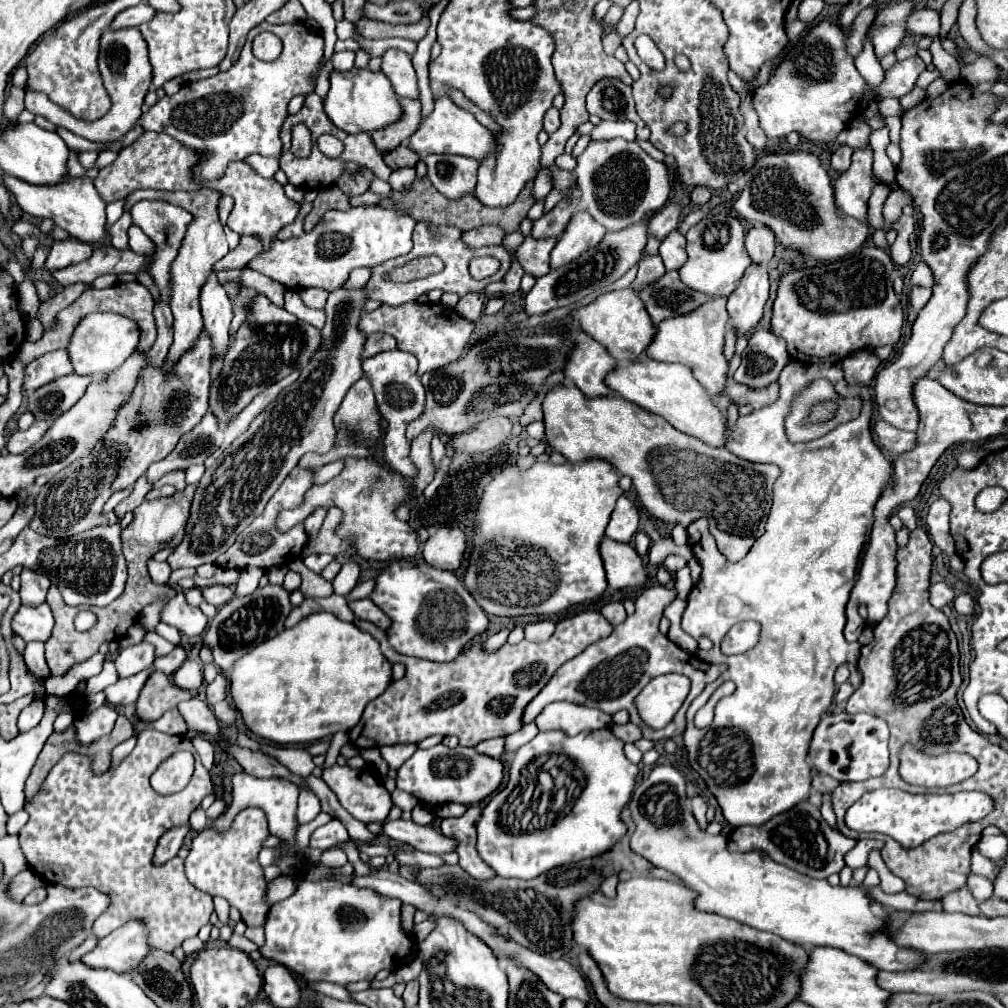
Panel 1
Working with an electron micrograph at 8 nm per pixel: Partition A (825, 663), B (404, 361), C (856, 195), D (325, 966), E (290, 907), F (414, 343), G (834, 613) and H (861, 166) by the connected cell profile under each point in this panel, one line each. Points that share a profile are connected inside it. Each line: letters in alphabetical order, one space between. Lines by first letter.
A G
B
C H
D E
F

